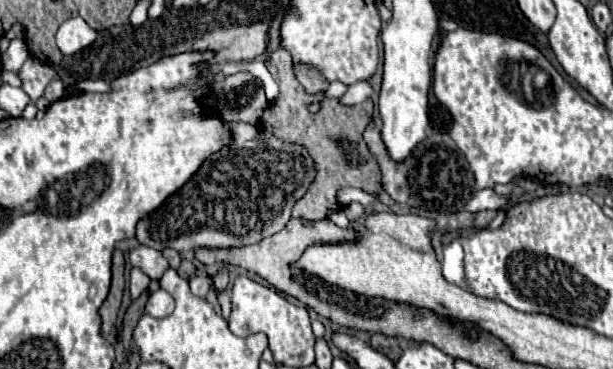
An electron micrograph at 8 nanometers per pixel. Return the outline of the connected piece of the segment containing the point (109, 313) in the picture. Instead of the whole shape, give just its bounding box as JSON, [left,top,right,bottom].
[99,250,125,338]

